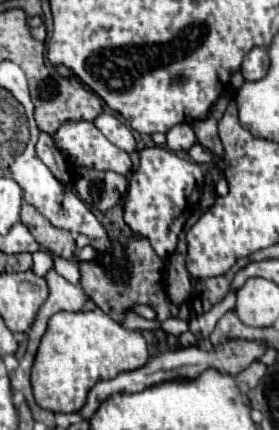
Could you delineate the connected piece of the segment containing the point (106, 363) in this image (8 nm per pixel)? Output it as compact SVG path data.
M95 309L91 313L83 313L83 311L55 313L39 345L39 351L35 357L35 369L31 369L31 385L35 389L35 401L39 401L39 407L49 409L53 413L77 413L87 403L87 393L91 391L95 383L113 379L123 371L139 369L147 361L149 361L149 347L147 347L145 337L137 331L129 331L121 327L117 321L113 321L103 311Z

